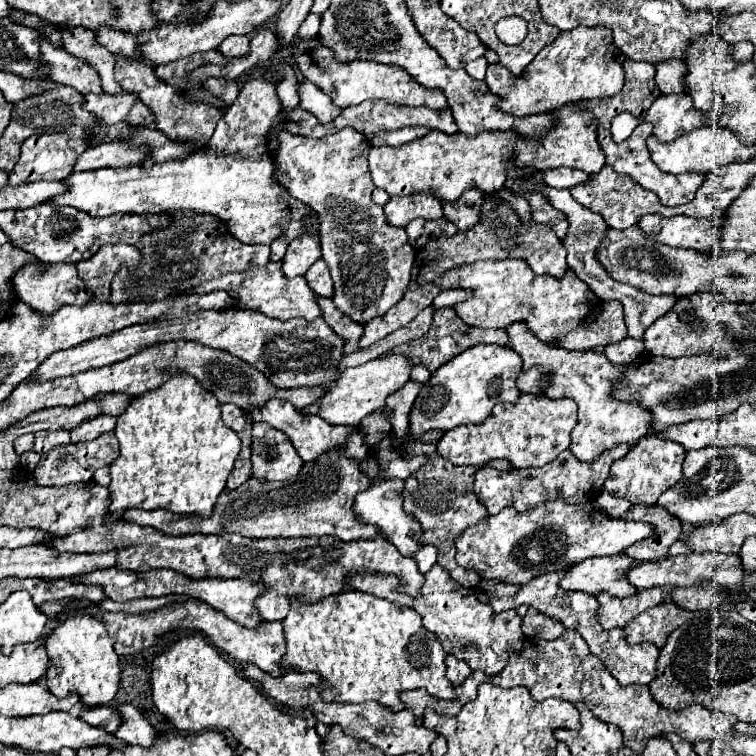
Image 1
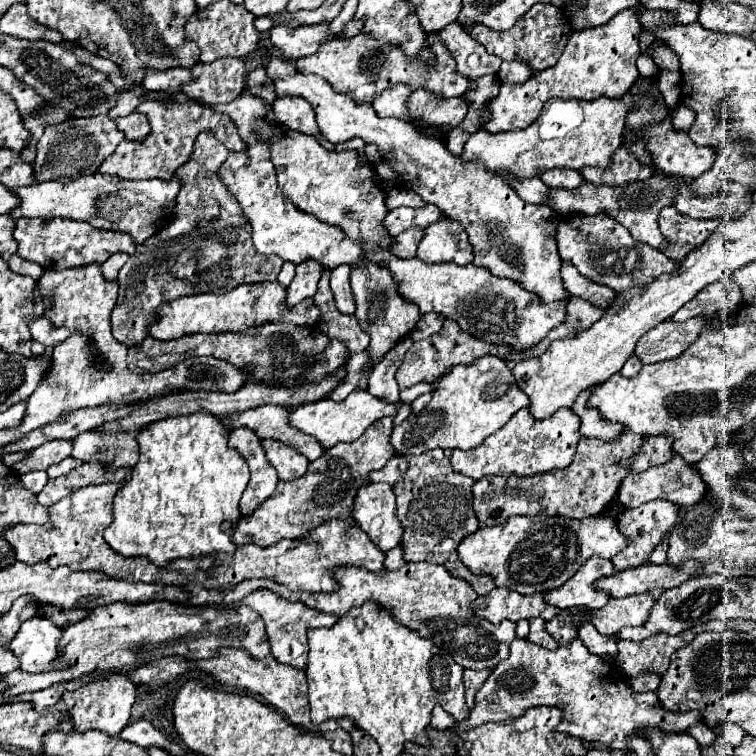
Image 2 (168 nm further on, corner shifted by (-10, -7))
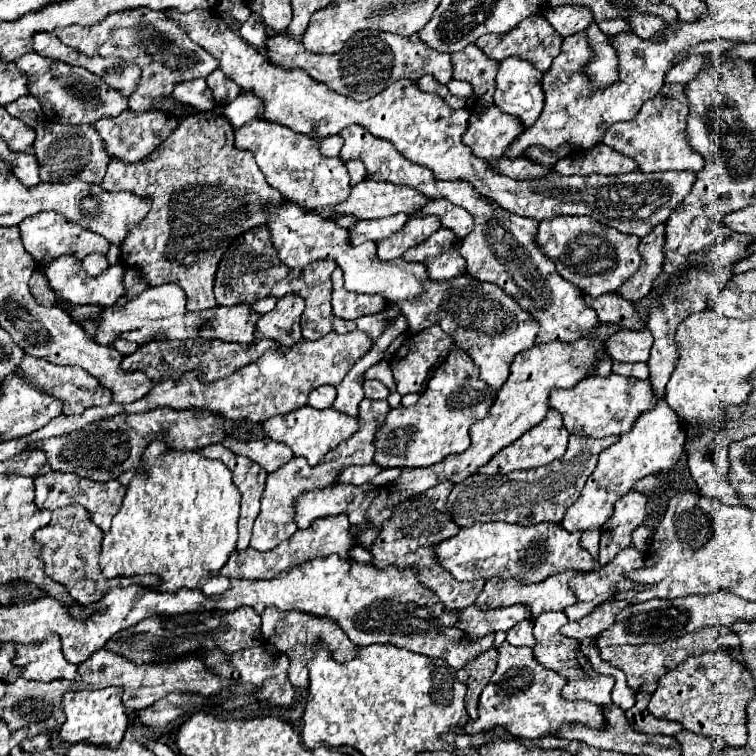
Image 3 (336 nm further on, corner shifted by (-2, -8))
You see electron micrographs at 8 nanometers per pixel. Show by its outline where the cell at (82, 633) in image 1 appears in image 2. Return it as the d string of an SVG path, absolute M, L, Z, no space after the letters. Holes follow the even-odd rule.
M110 675L100 681L92 681L84 685L82 689L68 691L68 699L64 699L66 709L70 713L70 719L74 723L76 731L88 731L88 729L98 729L106 731L108 735L120 735L120 731L128 725L130 721L130 711L136 699L136 685L126 677L126 675Z

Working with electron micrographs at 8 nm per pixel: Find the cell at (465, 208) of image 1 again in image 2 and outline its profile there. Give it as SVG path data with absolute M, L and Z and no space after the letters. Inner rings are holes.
M272 59L266 71L276 83L278 97L298 95L314 107L324 139L334 145L352 137L360 137L364 143L374 143L382 161L392 163L392 169L398 171L402 187L416 191L426 203L444 211L446 217L460 221L474 249L472 263L476 267L486 267L496 277L520 283L522 289L536 293L542 303L570 299L560 277L562 265L554 239L558 215L550 211L550 207L522 201L498 175L490 175L490 171L478 167L478 163L462 163L462 159L452 155L440 139L420 135L412 125L400 119L378 117L372 105L354 103L350 97L336 93L322 77L302 75L290 61Z

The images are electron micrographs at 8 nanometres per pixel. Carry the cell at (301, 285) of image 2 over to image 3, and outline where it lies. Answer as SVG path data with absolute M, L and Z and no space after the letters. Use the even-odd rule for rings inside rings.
M286 294L286 296L282 296L276 302L276 308L270 310L268 314L264 314L258 320L258 336L256 336L256 340L260 340L260 338L272 338L272 340L278 340L282 346L296 344L302 338L302 334L300 334L300 316L302 316L302 312L304 312L304 300L302 300L302 296L298 296L298 294Z

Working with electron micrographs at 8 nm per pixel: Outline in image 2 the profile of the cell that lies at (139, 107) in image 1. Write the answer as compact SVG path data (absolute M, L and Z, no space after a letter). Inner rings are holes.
M142 113L118 117L114 123L130 141L142 141L142 139L146 139L146 135L150 135L150 123L148 123L146 115L142 115Z

